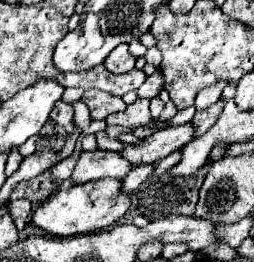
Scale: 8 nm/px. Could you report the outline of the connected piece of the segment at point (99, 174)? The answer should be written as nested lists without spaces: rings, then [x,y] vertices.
[[[114,151],[82,152],[70,175],[70,183],[78,185],[78,183],[104,179],[104,177],[120,179],[120,177],[126,177],[132,169],[134,165],[130,165],[124,157],[120,157]]]

